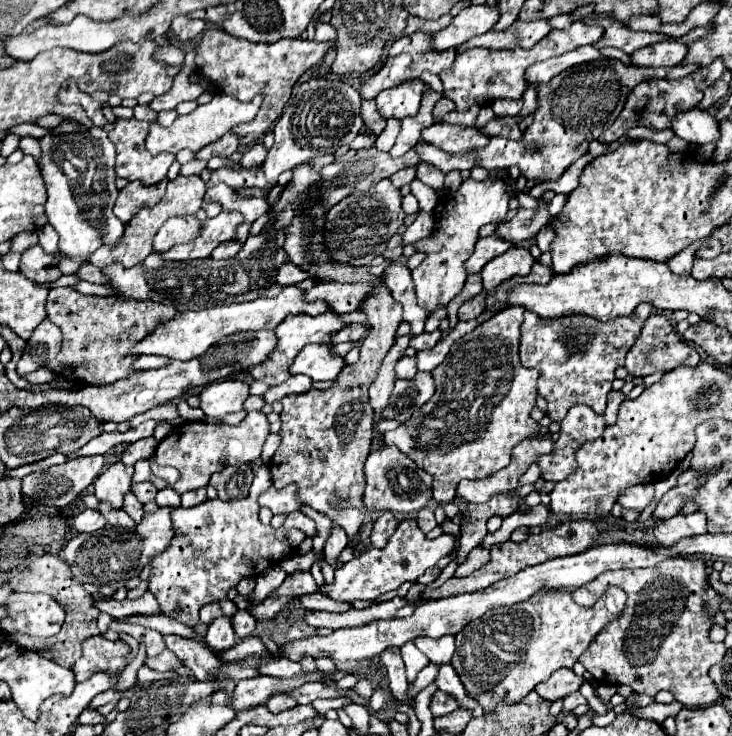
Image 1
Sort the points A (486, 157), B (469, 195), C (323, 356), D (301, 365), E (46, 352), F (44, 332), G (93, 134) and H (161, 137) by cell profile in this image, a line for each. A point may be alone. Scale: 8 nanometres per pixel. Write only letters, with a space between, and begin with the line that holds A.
A
B
C D
E F
G
H

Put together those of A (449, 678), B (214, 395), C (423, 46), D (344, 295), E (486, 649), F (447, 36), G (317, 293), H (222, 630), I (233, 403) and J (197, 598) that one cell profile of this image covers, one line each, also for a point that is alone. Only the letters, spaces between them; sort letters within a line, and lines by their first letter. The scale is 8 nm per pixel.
A
B I
C
D G
E
F
H
J

